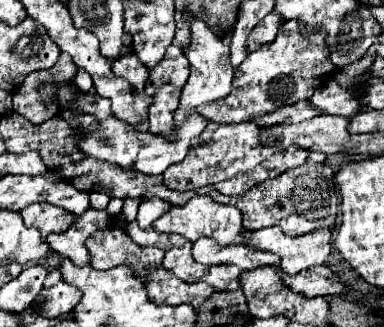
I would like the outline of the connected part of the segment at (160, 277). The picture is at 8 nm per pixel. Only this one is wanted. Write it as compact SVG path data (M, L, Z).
M151 267L145 273L147 277L147 295L151 297L151 301L155 303L165 303L165 305L193 305L199 307L203 305L203 301L207 301L207 297L211 297L213 293L217 293L217 289L213 289L207 283L185 283L179 281L179 277L175 277L175 273L163 269L163 267Z

